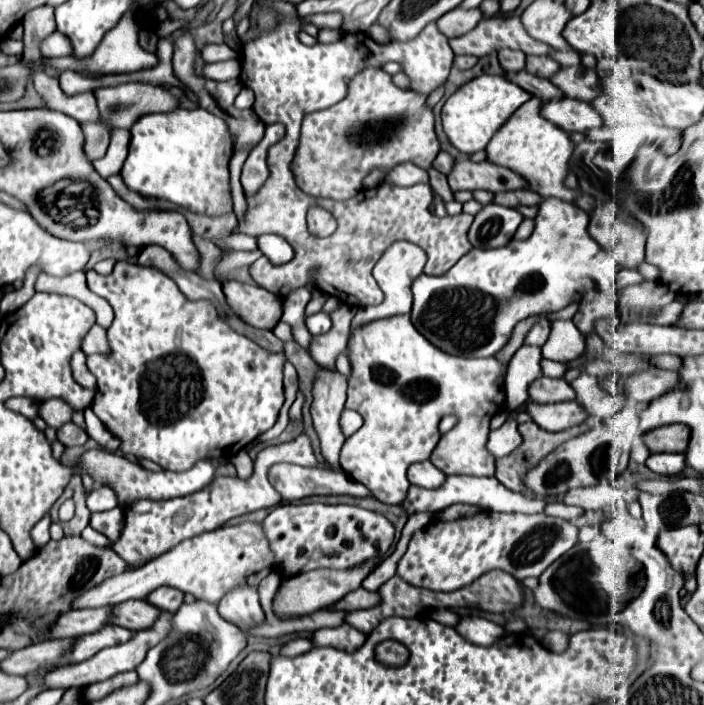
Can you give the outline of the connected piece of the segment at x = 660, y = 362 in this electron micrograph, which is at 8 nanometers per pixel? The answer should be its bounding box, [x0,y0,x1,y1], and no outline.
[650,355,682,371]

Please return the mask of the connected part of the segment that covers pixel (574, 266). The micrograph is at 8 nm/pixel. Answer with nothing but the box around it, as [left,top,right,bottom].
[410,197,602,357]

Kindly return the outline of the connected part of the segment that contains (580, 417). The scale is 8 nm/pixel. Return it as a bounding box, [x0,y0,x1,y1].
[528,401,590,431]

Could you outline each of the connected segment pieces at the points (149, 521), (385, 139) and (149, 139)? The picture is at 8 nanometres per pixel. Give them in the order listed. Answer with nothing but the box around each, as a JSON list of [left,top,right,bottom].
[[112,433,318,567],[294,69,440,199],[120,109,234,217]]

